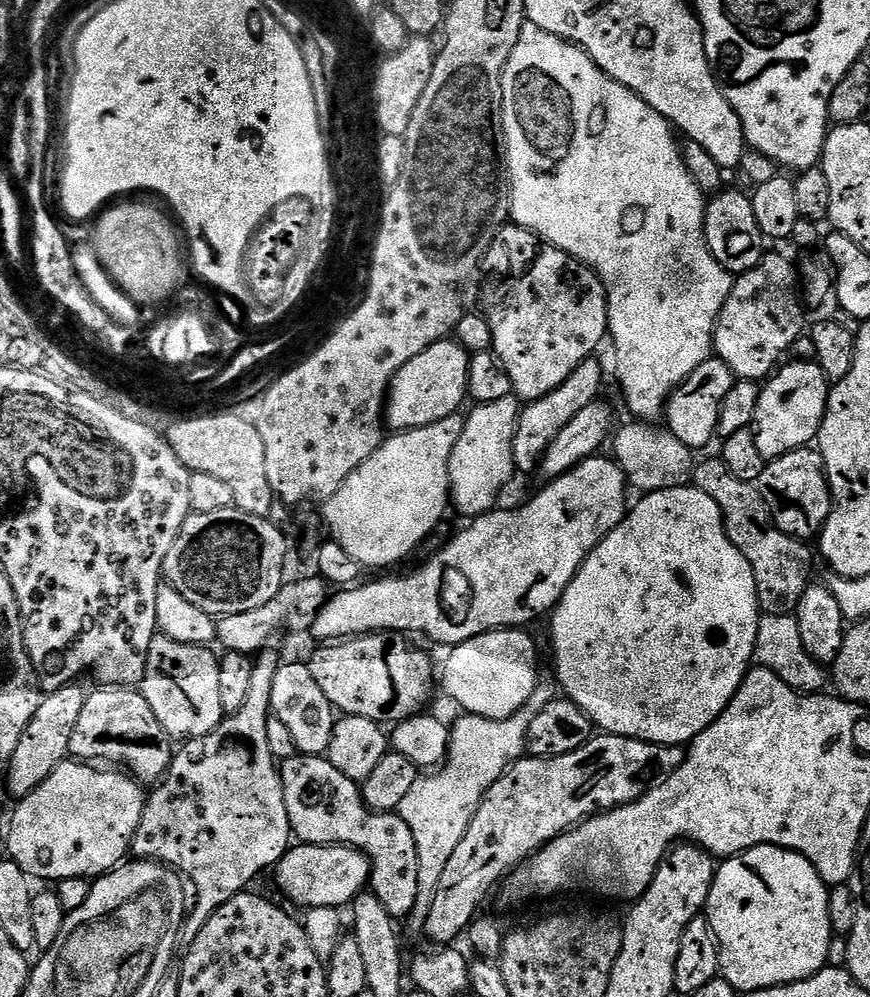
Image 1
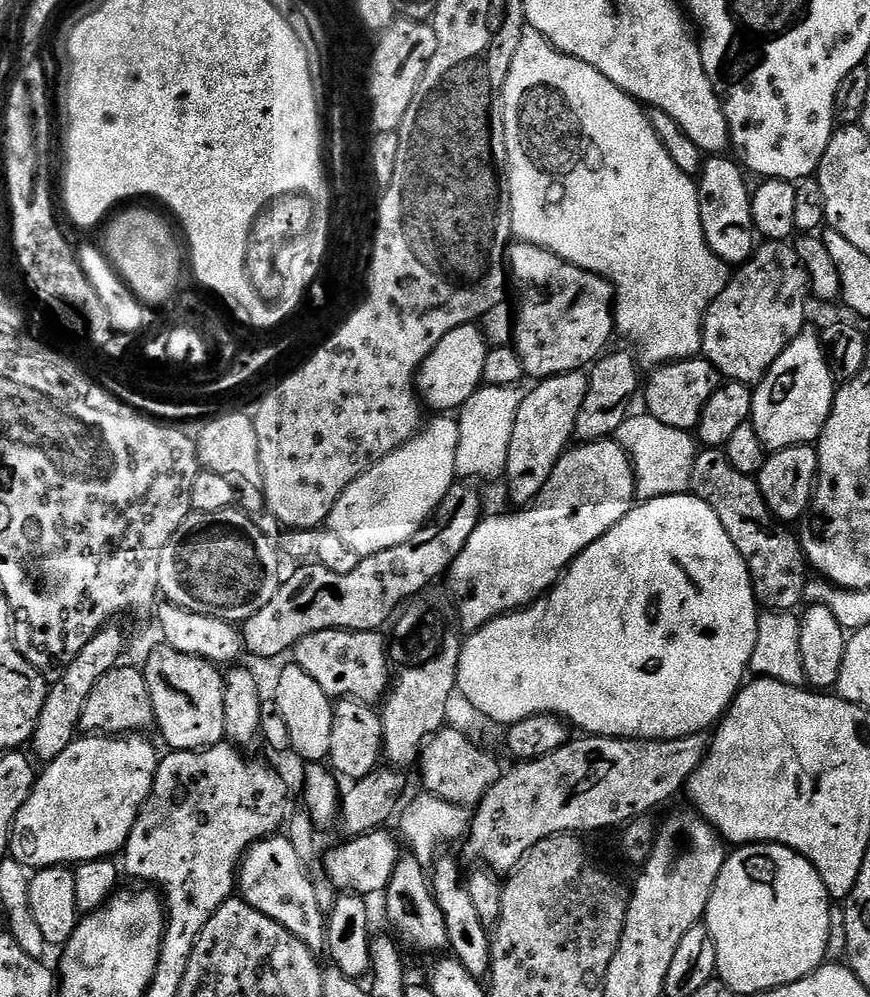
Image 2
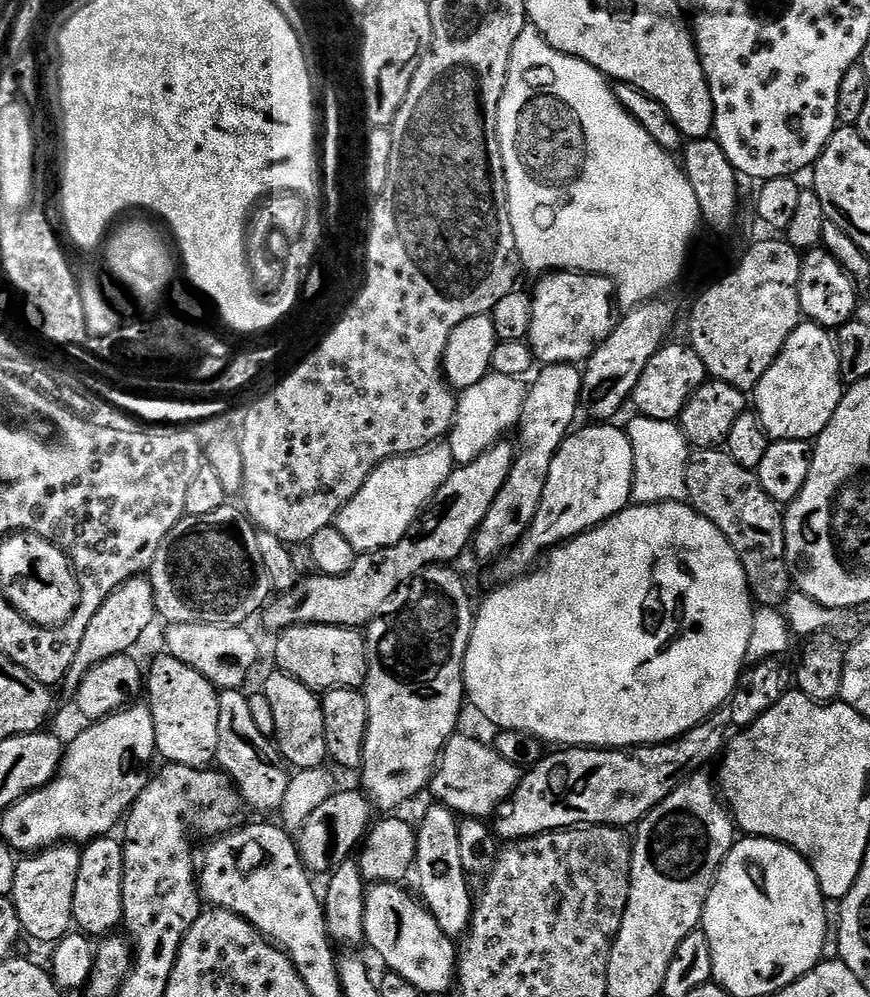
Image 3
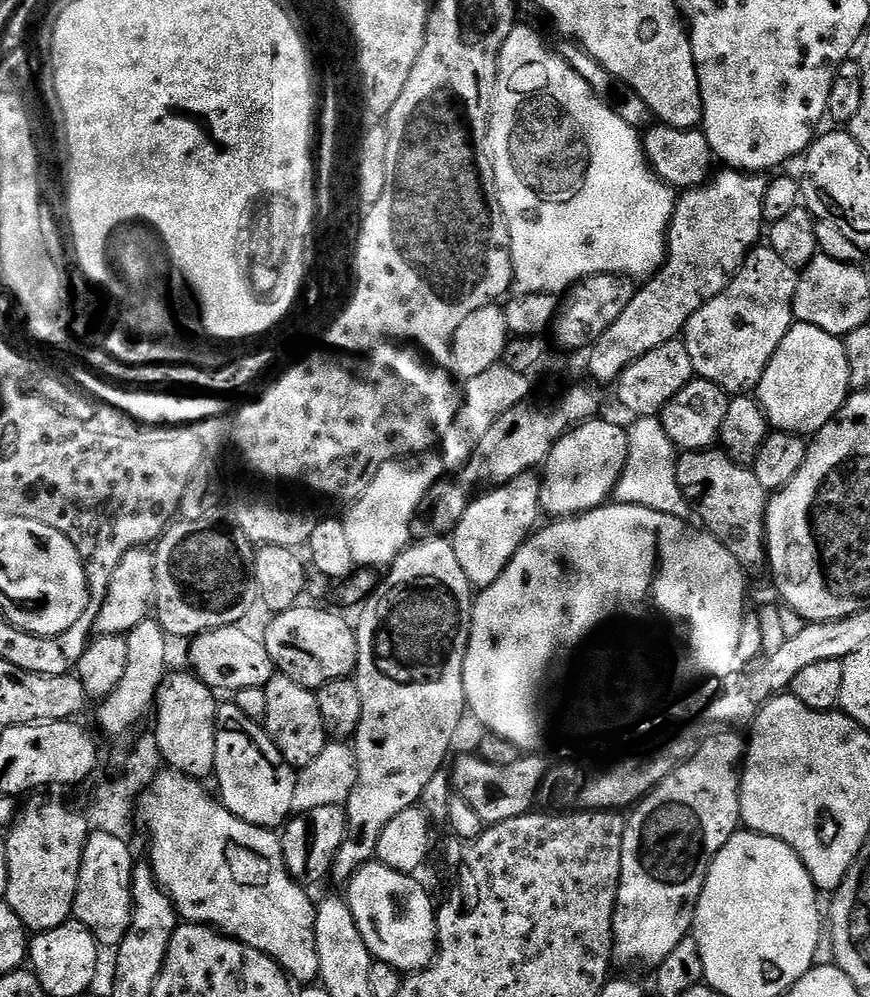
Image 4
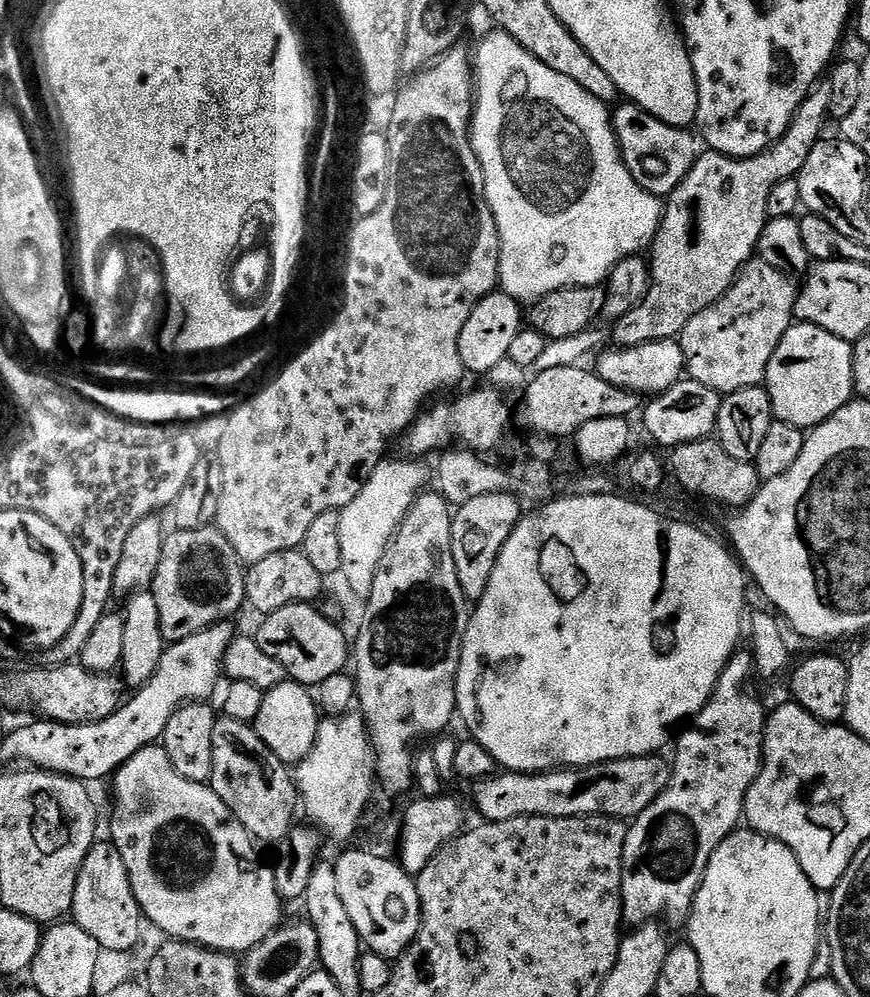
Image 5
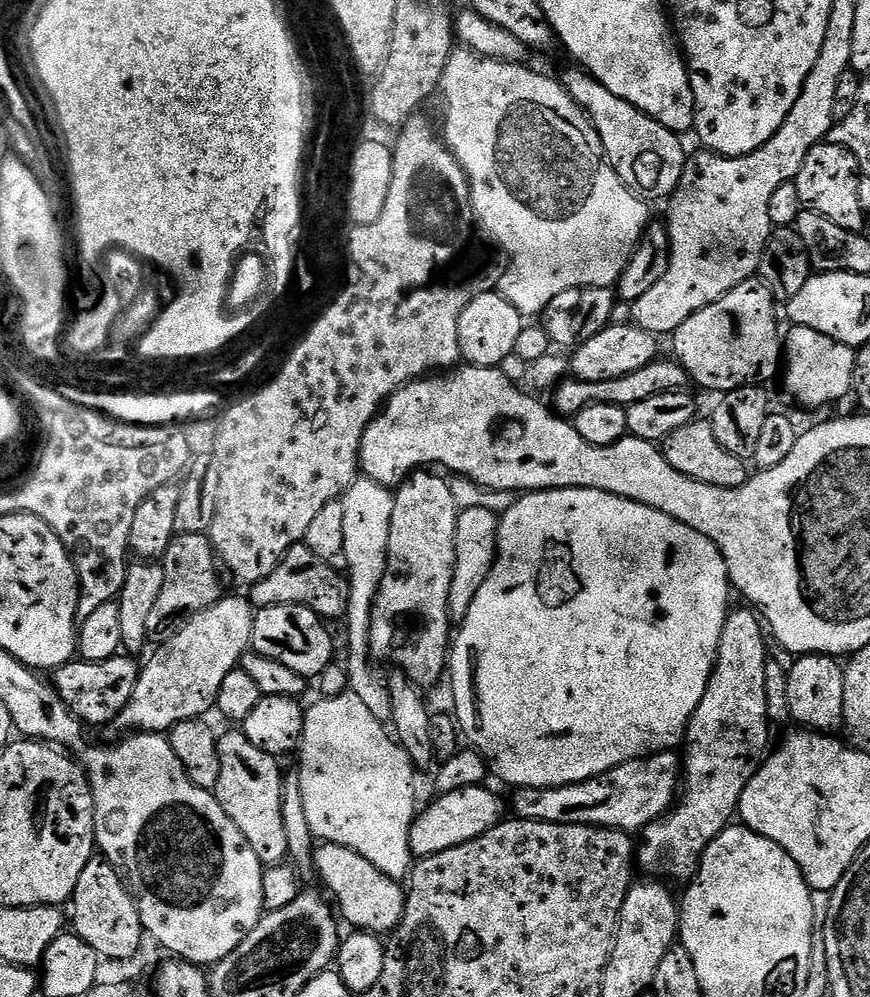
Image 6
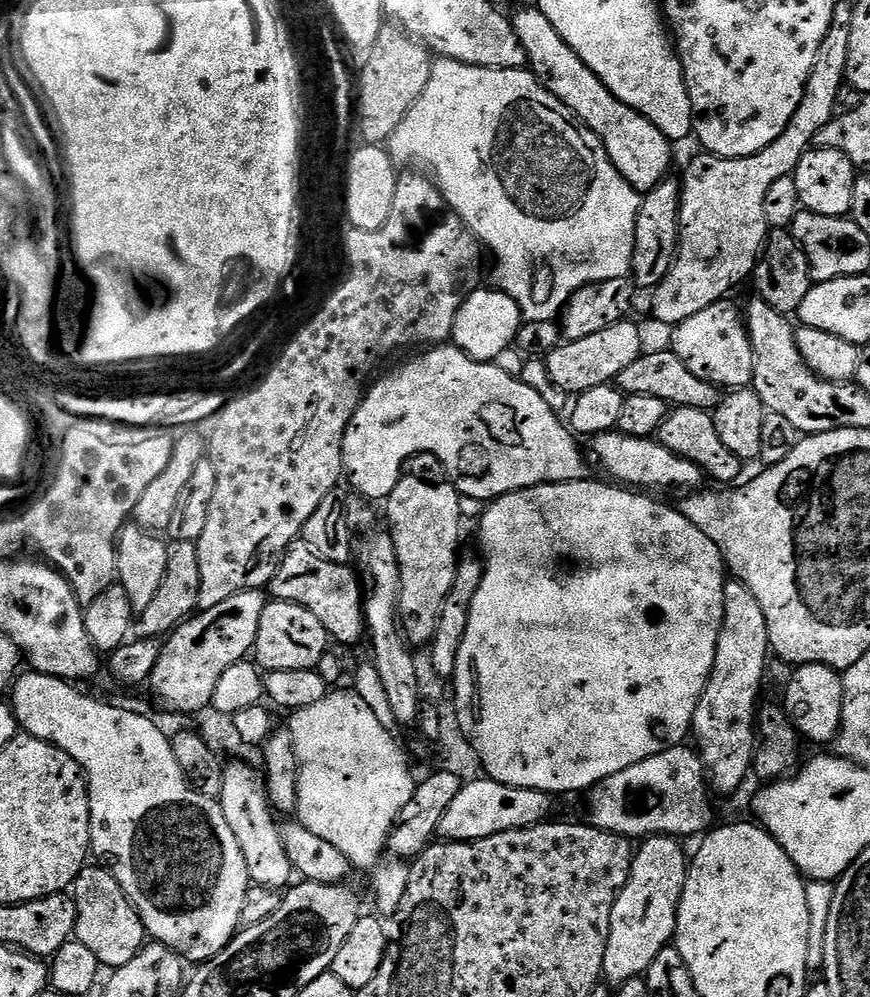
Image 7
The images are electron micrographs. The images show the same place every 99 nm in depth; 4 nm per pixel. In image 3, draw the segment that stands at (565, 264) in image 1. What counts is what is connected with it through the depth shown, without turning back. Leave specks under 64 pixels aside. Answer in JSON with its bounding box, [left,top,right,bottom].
[528,272,618,365]

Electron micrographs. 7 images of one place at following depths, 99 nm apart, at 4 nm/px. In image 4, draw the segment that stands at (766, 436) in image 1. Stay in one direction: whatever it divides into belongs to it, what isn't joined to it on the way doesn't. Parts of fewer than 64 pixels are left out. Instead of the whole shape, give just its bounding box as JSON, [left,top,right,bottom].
[758,323,850,434]

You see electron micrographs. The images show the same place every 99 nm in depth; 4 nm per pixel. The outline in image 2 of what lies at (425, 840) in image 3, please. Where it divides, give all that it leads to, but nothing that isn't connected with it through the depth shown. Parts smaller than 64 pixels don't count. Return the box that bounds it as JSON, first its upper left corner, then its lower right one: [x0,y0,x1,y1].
[430,854,491,978]

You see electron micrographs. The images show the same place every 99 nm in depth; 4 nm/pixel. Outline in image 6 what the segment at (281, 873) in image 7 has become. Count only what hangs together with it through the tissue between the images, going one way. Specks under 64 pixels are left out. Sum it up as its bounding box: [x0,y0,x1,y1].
[214,730,288,864]

